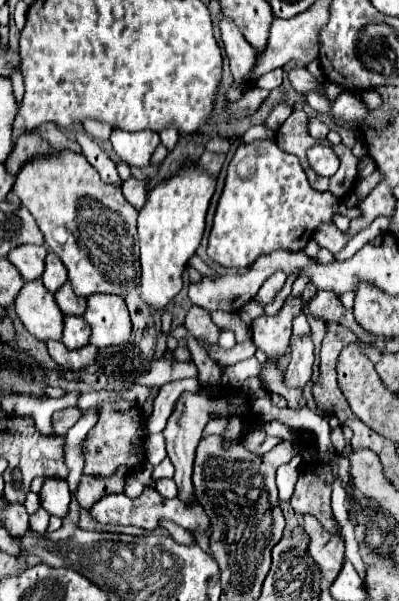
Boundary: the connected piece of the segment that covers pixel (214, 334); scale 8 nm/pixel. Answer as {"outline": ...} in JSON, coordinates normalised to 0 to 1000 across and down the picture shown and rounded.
{"outline":[[[481,509],[471,526],[466,526],[466,536],[461,542],[471,546],[471,552],[496,562],[496,566],[521,566],[521,569],[546,569],[546,556],[551,556],[551,546],[526,532],[526,519],[496,512],[496,509]]]}

